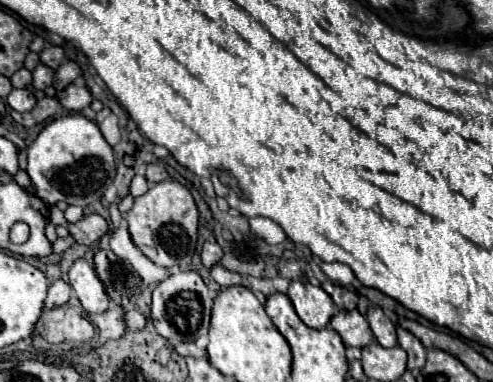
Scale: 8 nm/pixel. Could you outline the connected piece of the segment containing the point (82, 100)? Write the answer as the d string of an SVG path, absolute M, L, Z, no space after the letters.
M73 83L67 89L59 91L57 99L67 111L81 111L83 107L87 107L93 101L93 97L91 97L87 87L77 87Z

